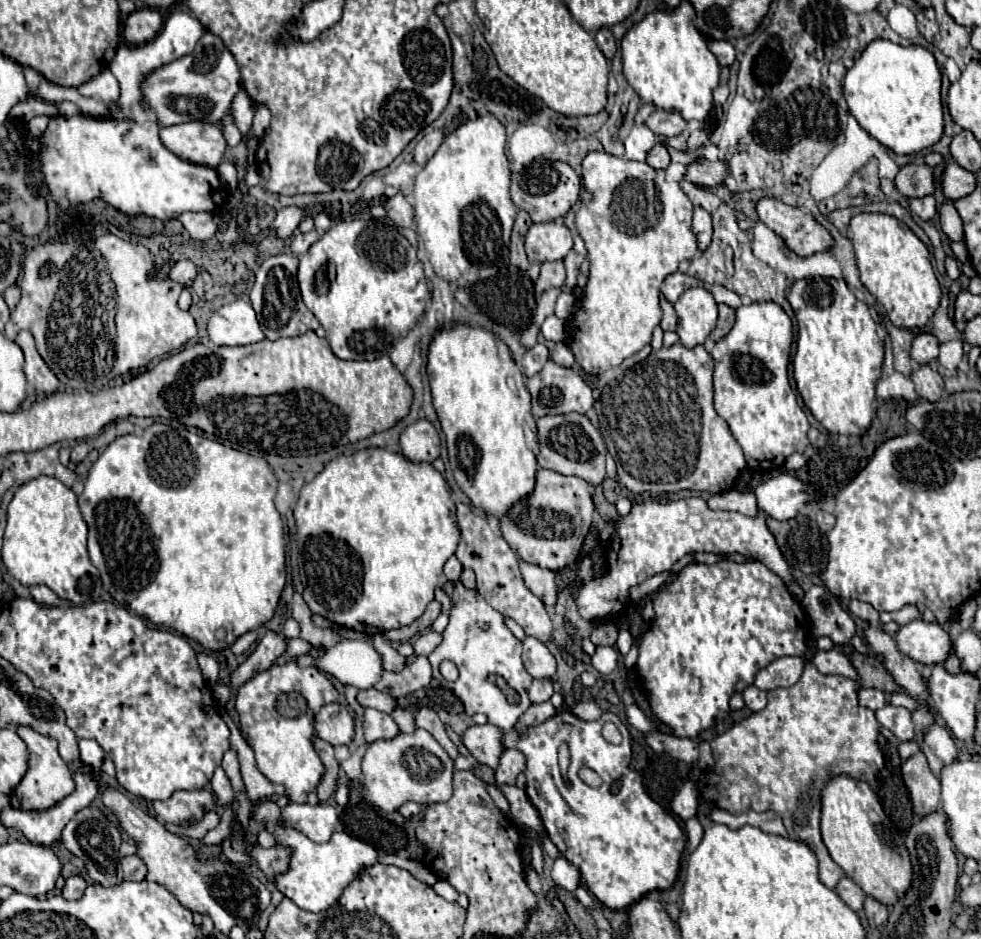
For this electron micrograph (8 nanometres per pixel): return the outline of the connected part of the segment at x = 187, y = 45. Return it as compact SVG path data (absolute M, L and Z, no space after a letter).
M178 11L178 13L172 13L172 15L166 19L162 31L160 31L150 43L144 43L144 45L134 47L134 49L128 47L128 45L120 45L120 49L118 49L116 57L114 57L114 61L110 63L110 69L112 69L112 73L116 75L116 79L120 81L120 89L122 89L122 95L120 95L118 103L112 103L112 105L110 105L112 115L114 115L114 117L120 117L120 119L126 119L128 107L130 107L132 103L142 103L142 93L140 93L140 81L142 81L142 77L144 77L146 73L150 73L152 69L162 67L162 65L166 65L166 63L170 63L170 61L174 61L174 59L180 59L182 55L188 55L190 51L194 51L198 39L204 35L204 31L206 31L204 25L202 25L196 17Z

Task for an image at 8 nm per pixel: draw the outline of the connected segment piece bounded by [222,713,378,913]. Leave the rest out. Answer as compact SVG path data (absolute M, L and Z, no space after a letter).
M224 713L222 719L224 719L224 723L230 729L230 745L232 745L232 749L236 749L238 759L240 759L240 773L242 773L242 779L244 779L246 797L248 797L250 805L254 807L252 819L260 827L264 827L268 833L274 835L274 839L276 839L274 845L282 845L282 847L290 849L288 871L278 873L274 877L274 887L284 897L288 897L290 901L294 901L304 911L320 913L320 911L332 907L338 901L338 897L344 891L344 887L356 877L356 873L360 871L360 867L364 867L364 865L370 867L370 865L376 863L376 857L378 857L376 849L372 845L364 843L364 841L358 841L358 839L350 837L348 833L334 833L330 837L330 841L326 841L326 843L314 843L306 835L302 835L302 831L298 831L298 829L294 829L290 825L284 825L282 823L282 809L276 803L262 801L264 797L274 795L276 791L274 791L274 785L270 781L266 781L266 777L258 771L252 747L244 741L240 729L234 725L234 721L230 719L228 713Z

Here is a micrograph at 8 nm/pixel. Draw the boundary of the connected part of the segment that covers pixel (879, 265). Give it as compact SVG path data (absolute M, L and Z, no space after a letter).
M884 213L854 215L848 227L848 237L854 243L860 281L888 311L888 319L896 327L904 329L924 327L934 315L942 295L926 245L910 231L908 225L902 225L896 217Z

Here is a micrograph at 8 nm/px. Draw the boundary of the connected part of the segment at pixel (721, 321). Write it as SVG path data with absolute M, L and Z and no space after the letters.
M718 305L718 311L720 311L720 315L718 315L718 323L716 323L714 331L710 333L710 339L712 339L714 343L720 341L720 339L724 339L724 337L728 335L728 331L732 329L732 325L734 325L734 309L732 309L732 307Z

